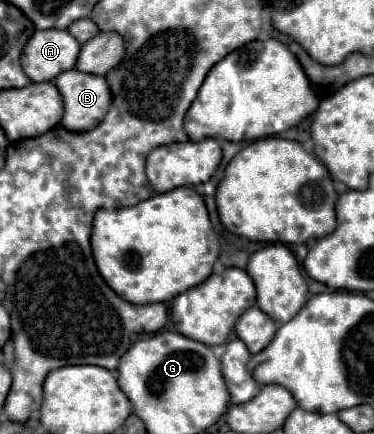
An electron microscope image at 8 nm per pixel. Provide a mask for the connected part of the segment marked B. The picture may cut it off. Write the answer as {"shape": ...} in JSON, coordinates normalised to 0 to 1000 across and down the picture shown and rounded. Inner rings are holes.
{"shape":[[[168,164],[147,182],[152,205],[168,219],[174,265],[163,293],[195,306],[227,306],[254,297],[297,237],[297,210],[281,182],[265,173],[217,173],[217,164]]]}

